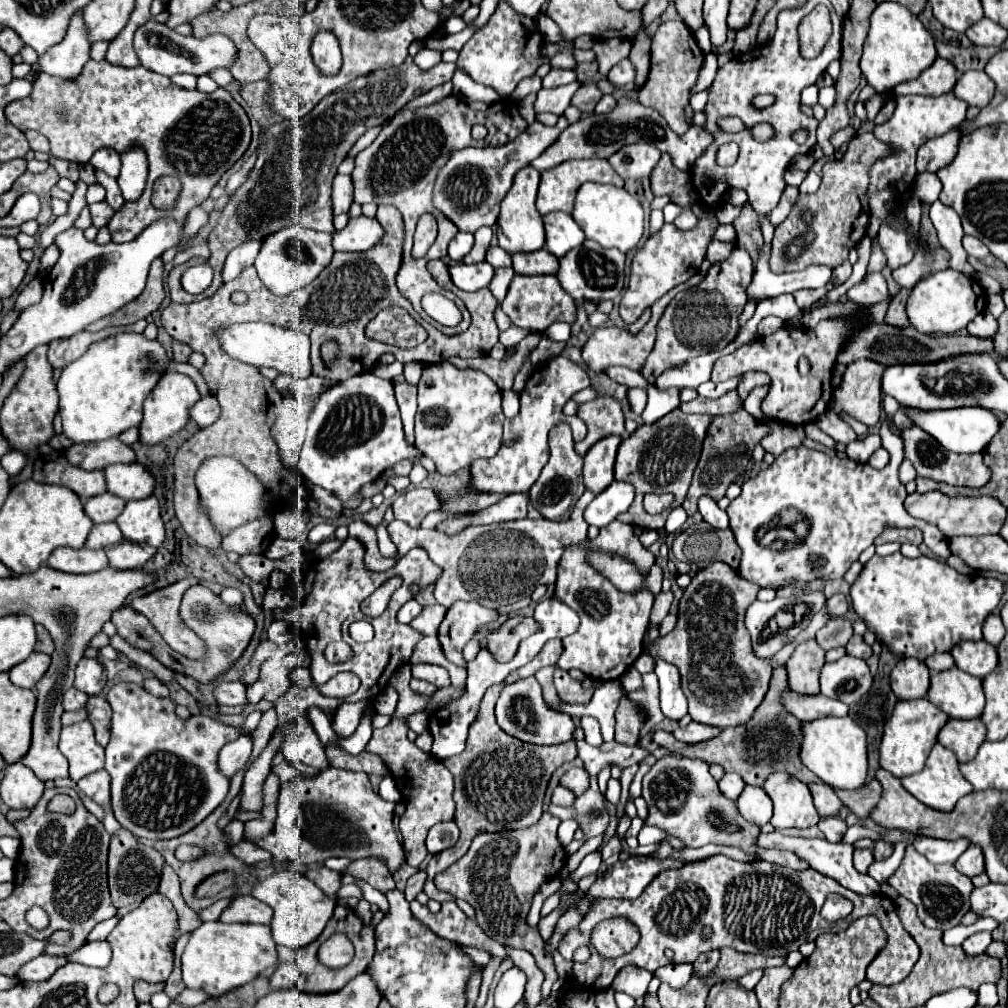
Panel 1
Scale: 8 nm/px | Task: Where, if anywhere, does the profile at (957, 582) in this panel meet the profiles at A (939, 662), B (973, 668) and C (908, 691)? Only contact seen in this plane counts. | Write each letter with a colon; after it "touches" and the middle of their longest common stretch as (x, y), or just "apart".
A: touches (936, 653)
B: touches (965, 640)
C: touches (913, 658)

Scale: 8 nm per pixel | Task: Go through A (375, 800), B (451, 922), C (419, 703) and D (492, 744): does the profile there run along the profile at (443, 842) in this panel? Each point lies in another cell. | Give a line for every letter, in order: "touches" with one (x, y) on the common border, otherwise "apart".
A: apart
B: apart
C: touches (429, 829)
D: touches (457, 839)

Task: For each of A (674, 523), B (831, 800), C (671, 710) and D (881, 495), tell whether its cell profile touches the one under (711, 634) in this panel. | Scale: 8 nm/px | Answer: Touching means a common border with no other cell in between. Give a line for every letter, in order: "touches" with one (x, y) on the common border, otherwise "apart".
A: apart
B: apart
C: touches (680, 680)
D: touches (747, 579)

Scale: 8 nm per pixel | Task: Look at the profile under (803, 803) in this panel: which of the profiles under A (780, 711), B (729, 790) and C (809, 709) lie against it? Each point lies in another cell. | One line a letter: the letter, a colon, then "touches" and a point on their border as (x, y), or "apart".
A: touches (787, 774)
B: apart
C: apart

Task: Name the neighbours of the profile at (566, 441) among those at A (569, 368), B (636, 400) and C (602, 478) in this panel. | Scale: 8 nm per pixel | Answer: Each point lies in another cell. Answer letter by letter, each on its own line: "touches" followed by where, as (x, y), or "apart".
A: touches (548, 447)
B: apart
C: touches (582, 475)

